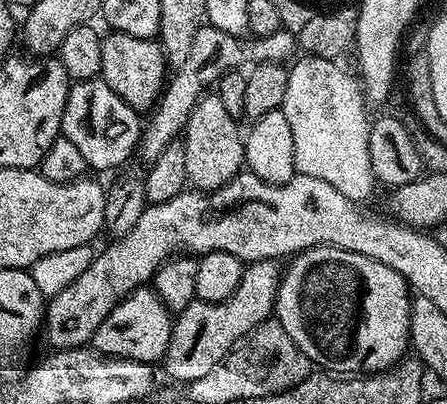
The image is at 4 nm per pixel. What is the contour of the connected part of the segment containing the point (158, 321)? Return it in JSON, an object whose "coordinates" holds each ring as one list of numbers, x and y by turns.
{"coordinates":[[144,286,131,292,107,315,96,330,93,346,107,356,122,360,141,360,145,364,162,361,171,341,172,313,168,312,161,297,150,287]]}

